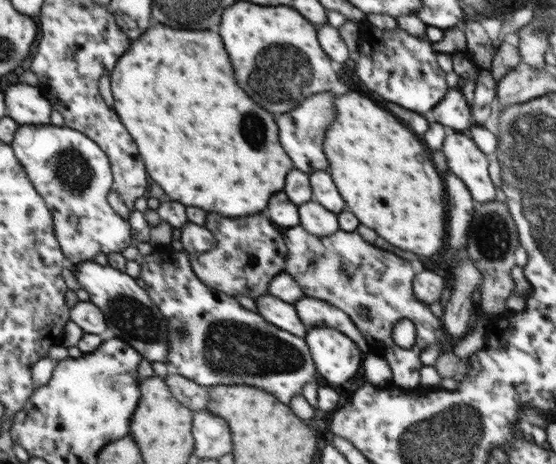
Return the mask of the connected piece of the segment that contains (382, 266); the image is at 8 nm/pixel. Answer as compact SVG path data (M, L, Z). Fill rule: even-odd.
M299 225L282 228L282 235L287 244L287 259L285 259L286 264L283 271L291 274L293 279L299 283L299 286L303 288L303 295L335 305L353 320L355 326L369 342L369 353L383 356L389 362L393 386L402 389L418 389L421 386L420 369L423 367L419 355L429 345L435 345L445 331L442 322L430 311L429 305L423 304L415 297L412 281L417 267L411 267L409 261L405 261L393 253L373 247L356 231L349 233L340 229L334 234L319 237L319 235L311 235ZM401 319L411 320L416 329L415 344L409 349L400 348L393 341L393 325L399 323Z

